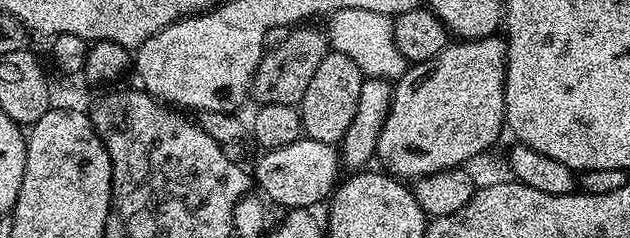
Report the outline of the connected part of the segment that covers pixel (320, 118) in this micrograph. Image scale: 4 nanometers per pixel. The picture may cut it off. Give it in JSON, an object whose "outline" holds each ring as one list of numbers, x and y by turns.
{"outline":[[331,50,323,62,319,62,319,70,315,70,315,78,311,78,307,94,303,94,299,105,301,127,308,139,340,145,343,134,347,134,347,126,351,126,351,118,357,113,362,79,359,66,355,66,347,54]]}

